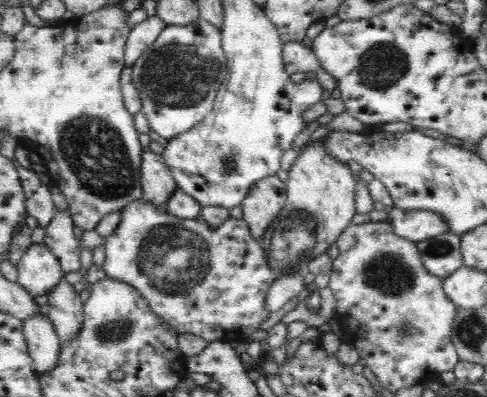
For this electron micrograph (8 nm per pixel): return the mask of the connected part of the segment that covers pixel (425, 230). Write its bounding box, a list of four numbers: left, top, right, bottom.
[387,205,450,242]

